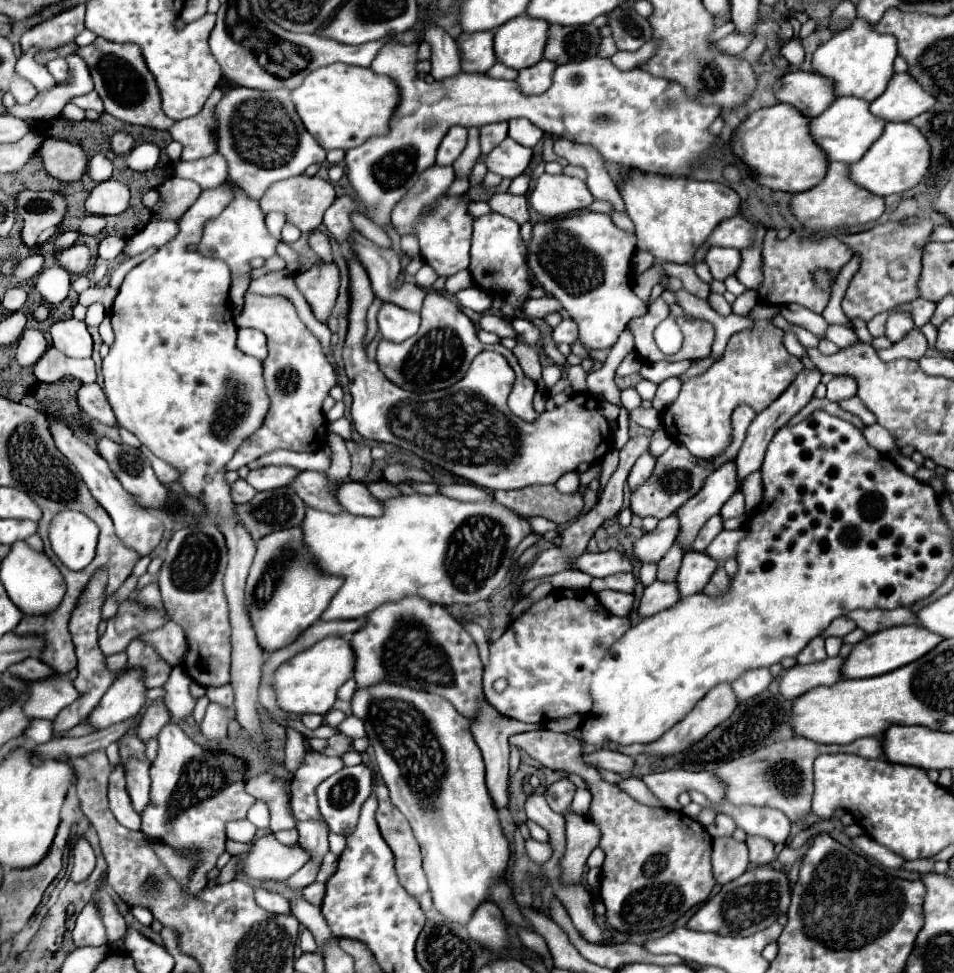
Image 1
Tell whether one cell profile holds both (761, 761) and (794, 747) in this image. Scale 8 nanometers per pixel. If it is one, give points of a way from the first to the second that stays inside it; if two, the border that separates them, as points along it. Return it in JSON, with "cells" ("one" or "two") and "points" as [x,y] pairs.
{"cells":"one","points":[[762,764]]}

